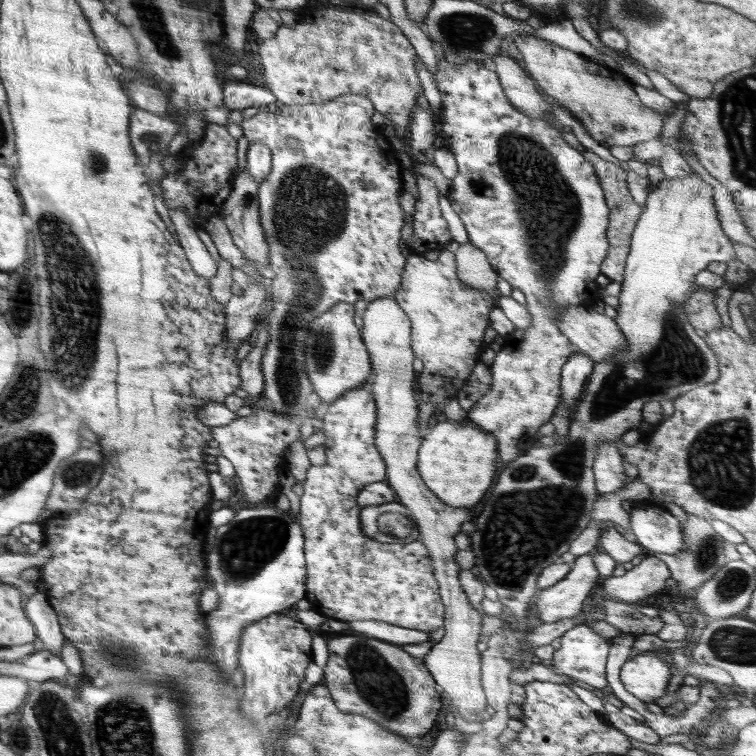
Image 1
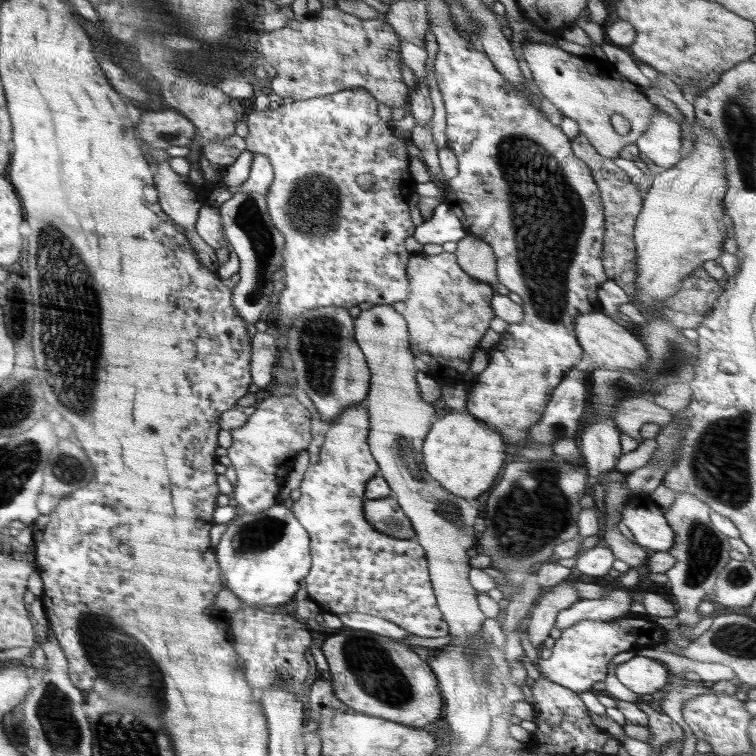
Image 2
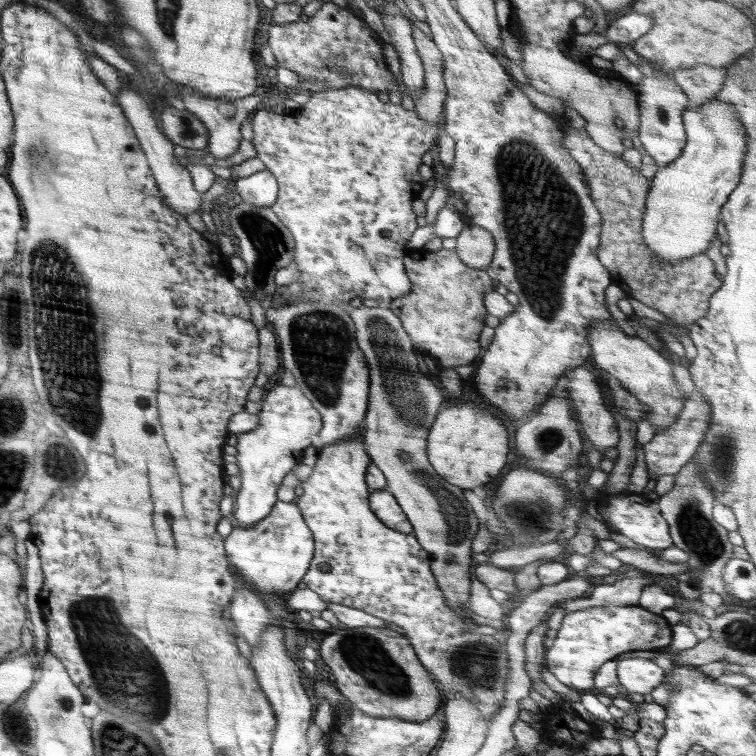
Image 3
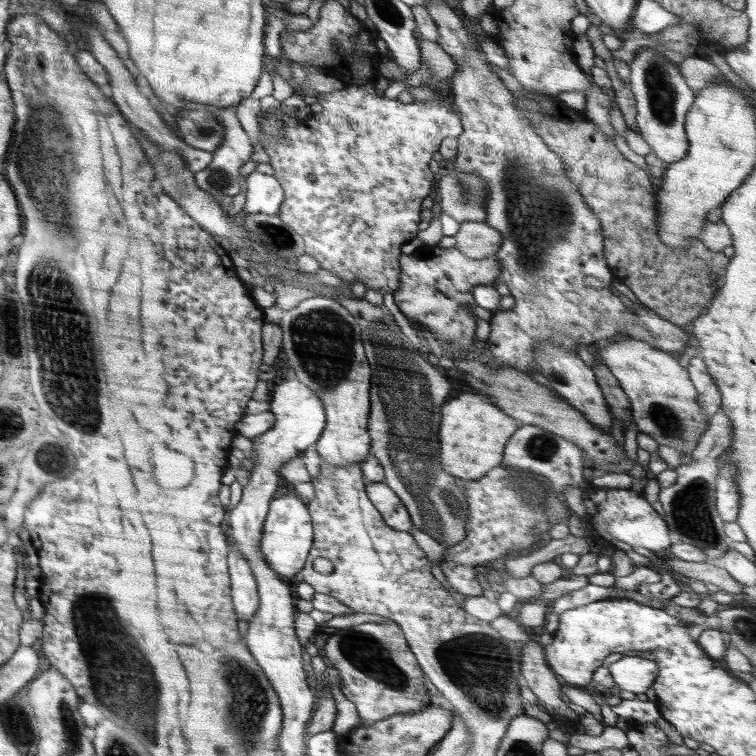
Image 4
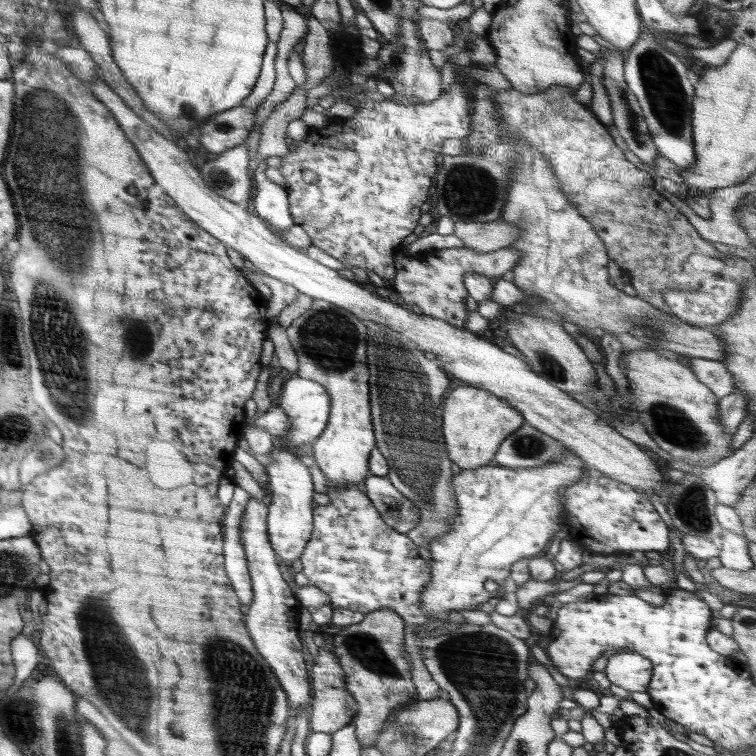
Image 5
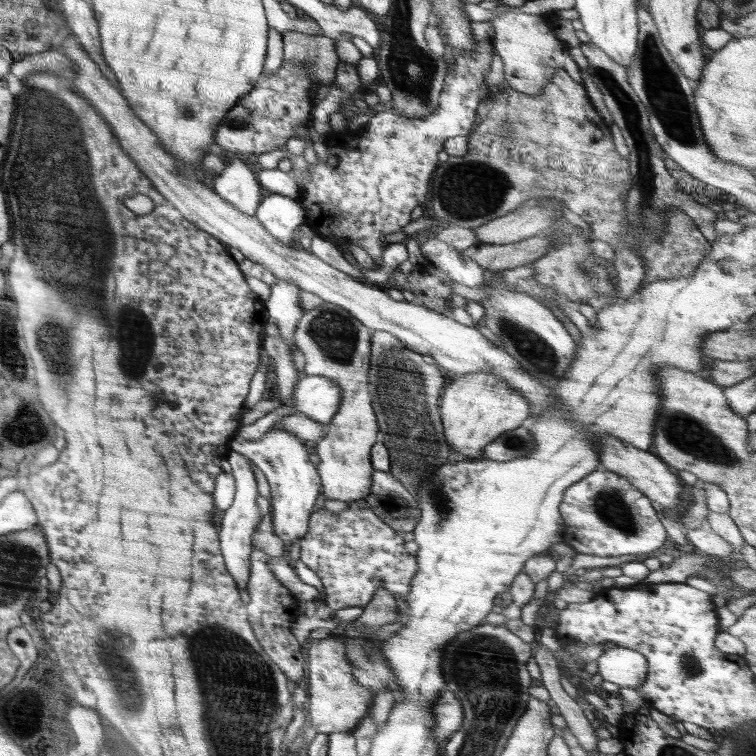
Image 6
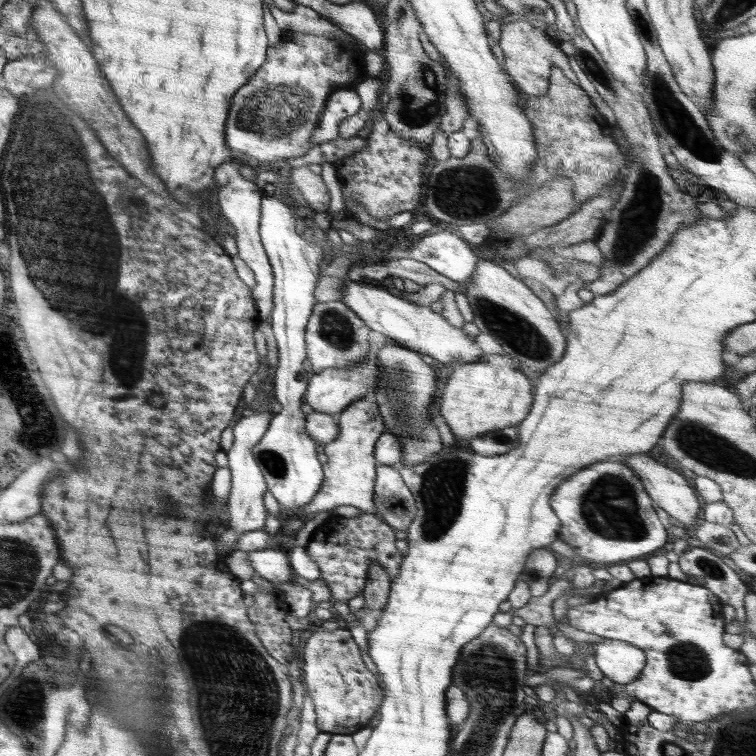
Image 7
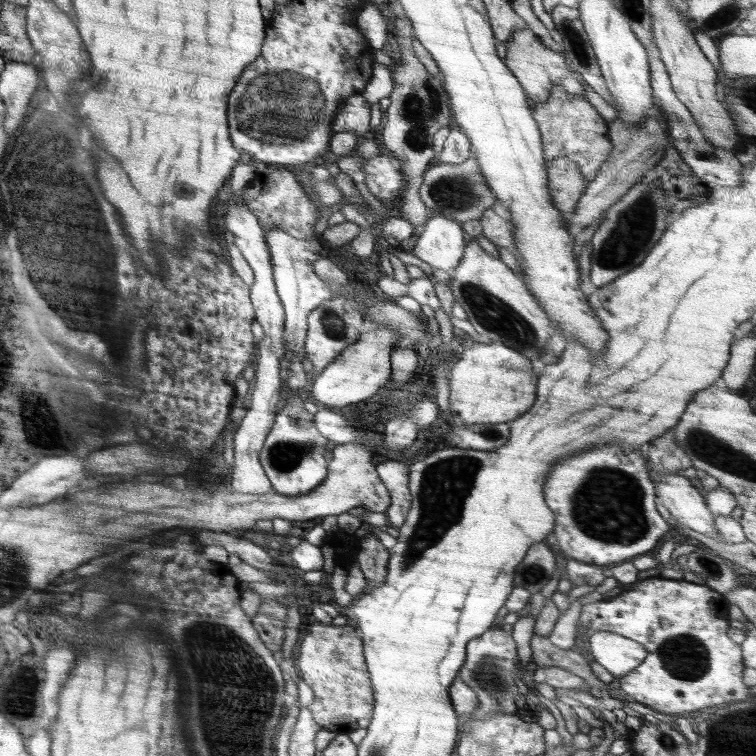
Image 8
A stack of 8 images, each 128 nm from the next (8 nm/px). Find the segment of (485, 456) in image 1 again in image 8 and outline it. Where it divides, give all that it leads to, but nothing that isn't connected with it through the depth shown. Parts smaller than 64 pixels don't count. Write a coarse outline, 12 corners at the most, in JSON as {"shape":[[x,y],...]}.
{"shape":[[474,343],[450,368],[454,423],[510,423],[535,401],[530,359]]}

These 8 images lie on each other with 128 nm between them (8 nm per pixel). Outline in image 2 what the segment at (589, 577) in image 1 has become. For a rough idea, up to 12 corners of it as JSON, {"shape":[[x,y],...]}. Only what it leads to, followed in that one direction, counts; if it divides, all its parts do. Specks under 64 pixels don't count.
{"shape":[[567,580],[545,588],[529,612],[528,640],[539,649],[558,613],[580,600]]}

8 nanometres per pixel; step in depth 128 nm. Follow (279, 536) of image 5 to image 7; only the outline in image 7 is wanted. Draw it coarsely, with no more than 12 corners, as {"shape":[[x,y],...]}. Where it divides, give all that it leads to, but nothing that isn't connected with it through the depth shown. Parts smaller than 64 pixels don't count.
{"shape":[[262,196],[277,409],[252,449],[282,520],[324,482],[302,396],[324,248]]}

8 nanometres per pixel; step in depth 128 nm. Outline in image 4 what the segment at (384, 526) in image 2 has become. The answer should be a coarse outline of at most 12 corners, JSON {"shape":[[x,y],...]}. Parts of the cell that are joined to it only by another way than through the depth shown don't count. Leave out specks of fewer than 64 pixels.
{"shape":[[384,482],[366,484],[386,525],[412,529],[410,513]]}

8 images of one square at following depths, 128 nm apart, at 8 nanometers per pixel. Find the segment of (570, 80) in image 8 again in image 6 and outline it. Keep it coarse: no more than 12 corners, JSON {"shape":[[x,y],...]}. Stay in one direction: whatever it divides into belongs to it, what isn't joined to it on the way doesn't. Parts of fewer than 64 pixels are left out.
{"shape":[[552,15],[490,20],[506,83],[540,95],[558,70],[583,84]]}

